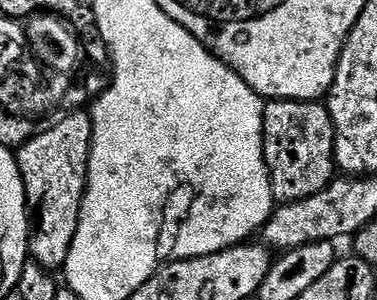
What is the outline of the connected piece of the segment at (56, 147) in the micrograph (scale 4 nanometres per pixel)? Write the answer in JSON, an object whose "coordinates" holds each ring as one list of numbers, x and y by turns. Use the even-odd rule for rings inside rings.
{"coordinates":[[61,120,50,128,42,127,16,149,17,170,21,175,21,184,25,187,24,207,33,215,33,229,29,232,29,252,32,263,40,268,53,270,62,263,65,249,73,235,77,210,81,206,82,185,79,183,79,164,73,159,77,156,77,124,73,120]]}

